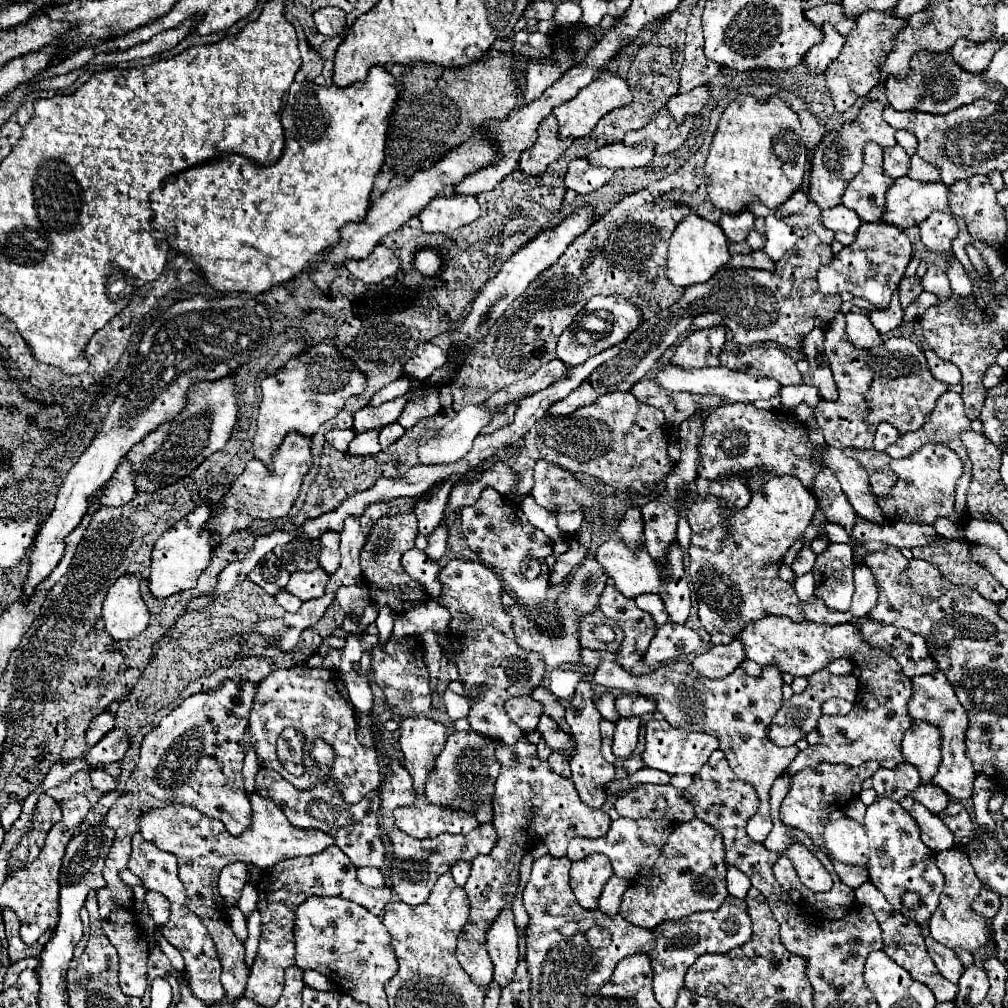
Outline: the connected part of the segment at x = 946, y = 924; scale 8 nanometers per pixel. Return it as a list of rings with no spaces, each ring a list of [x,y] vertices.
[[[944,850],[936,854],[936,864],[944,874],[946,882],[944,882],[944,892],[940,894],[940,904],[936,912],[930,916],[932,938],[944,946],[962,946],[962,948],[968,948],[970,952],[976,952],[980,946],[992,940],[990,926],[982,920],[982,916],[972,914],[972,908],[970,908],[970,904],[974,902],[974,896],[978,896],[982,888],[982,882],[976,876],[966,852],[962,854],[958,850]]]

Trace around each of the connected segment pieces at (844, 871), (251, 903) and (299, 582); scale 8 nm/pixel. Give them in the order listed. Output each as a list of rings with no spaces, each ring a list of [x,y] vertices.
[[[830,858],[832,864],[834,864],[834,870],[836,874],[840,876],[840,880],[850,886],[850,888],[858,888],[860,884],[864,884],[868,880],[868,874],[864,868],[854,868],[854,866],[848,866],[848,864],[842,864],[842,862],[836,862],[834,858]]]
[[[248,882],[248,884],[244,886],[244,890],[242,890],[240,900],[238,900],[240,912],[242,912],[244,916],[250,916],[250,914],[252,914],[252,908],[256,908],[256,900],[258,900],[258,892],[256,892],[256,888]]]
[[[316,568],[314,572],[294,572],[286,584],[286,592],[298,596],[300,600],[312,600],[324,596],[326,588],[326,572]]]

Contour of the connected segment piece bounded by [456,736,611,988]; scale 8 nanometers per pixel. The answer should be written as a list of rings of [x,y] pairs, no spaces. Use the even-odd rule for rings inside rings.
[[[526,736],[510,746],[496,742],[496,760],[500,762],[500,774],[496,778],[496,792],[492,800],[492,826],[498,832],[498,840],[490,854],[478,854],[472,860],[472,872],[464,884],[470,900],[470,916],[456,946],[460,966],[480,988],[486,988],[492,982],[492,964],[490,956],[486,956],[486,928],[490,926],[490,920],[502,912],[502,908],[512,904],[518,890],[520,860],[528,847],[535,845],[536,838],[549,840],[549,853],[562,858],[566,856],[568,842],[572,838],[600,838],[608,832],[611,824],[610,817],[602,809],[586,808],[586,804],[582,804],[574,782],[558,776],[546,760],[540,760],[536,756],[536,744],[532,744]]]

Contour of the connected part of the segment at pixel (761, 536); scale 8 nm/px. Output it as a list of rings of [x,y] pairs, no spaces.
[[[788,474],[764,482],[742,510],[728,510],[726,500],[718,496],[696,496],[688,508],[692,528],[688,574],[696,592],[698,618],[708,634],[722,632],[734,638],[748,622],[764,616],[788,616],[794,622],[814,620],[816,624],[840,624],[862,618],[874,608],[878,588],[874,588],[874,576],[864,564],[854,568],[854,596],[846,612],[830,610],[818,596],[812,596],[810,602],[802,602],[794,586],[778,576],[782,556],[790,544],[804,534],[814,512],[814,496],[798,478]]]

